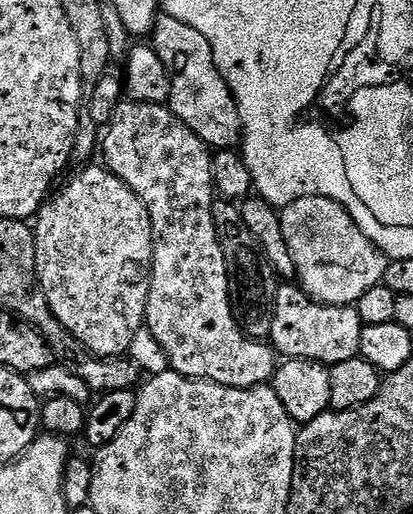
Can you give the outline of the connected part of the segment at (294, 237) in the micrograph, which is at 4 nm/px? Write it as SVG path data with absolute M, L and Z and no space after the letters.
M326 197L295 199L295 203L284 206L280 214L283 239L287 239L287 247L291 247L291 259L295 259L296 280L300 288L314 301L320 301L323 305L356 306L367 291L384 282L387 266L385 254L371 239L367 239L367 235L363 235L363 231L359 231L355 219L351 219L349 212L335 199Z

